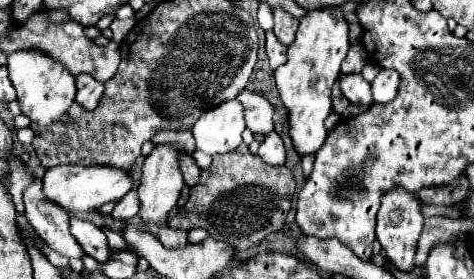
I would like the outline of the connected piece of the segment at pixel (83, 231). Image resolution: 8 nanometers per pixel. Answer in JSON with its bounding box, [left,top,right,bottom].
[70,217,110,263]

